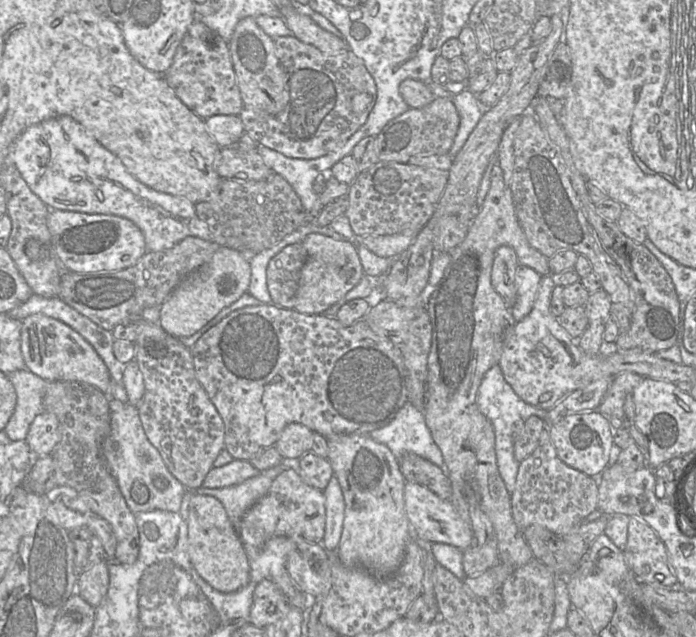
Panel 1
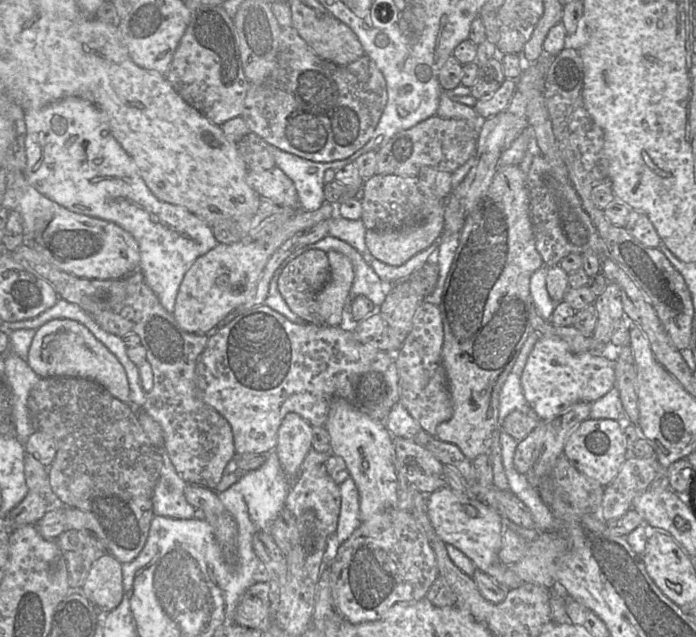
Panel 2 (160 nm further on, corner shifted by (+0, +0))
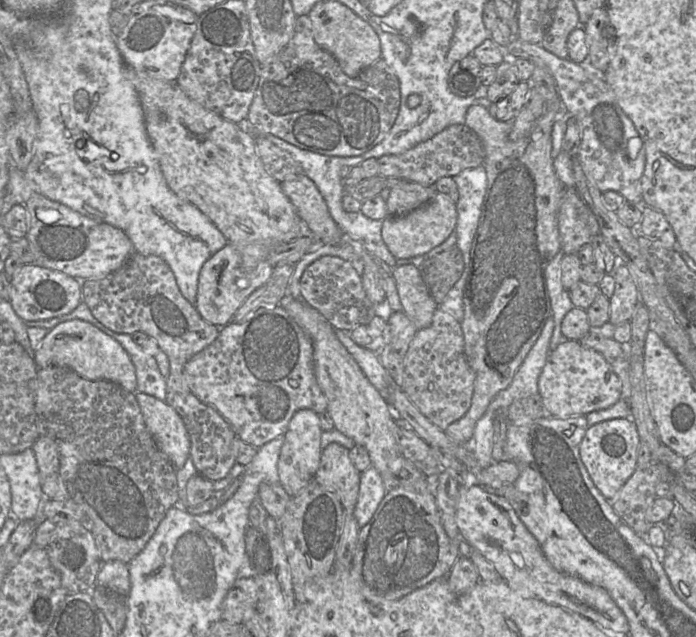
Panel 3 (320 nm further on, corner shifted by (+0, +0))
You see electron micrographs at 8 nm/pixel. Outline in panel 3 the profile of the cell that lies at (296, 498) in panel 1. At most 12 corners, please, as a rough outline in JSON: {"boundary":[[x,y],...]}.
{"boundary":[[331,443],[313,480],[339,496],[347,516],[357,503],[360,474],[349,450]]}

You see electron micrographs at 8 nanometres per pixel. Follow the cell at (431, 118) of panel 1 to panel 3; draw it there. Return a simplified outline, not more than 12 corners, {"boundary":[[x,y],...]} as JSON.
{"boundary":[[451,125],[399,155],[378,176],[434,186],[484,162],[478,135]]}

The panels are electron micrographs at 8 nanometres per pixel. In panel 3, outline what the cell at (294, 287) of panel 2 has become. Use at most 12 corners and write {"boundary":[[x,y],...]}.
{"boundary":[[322,256],[304,270],[300,297],[335,330],[376,316],[350,262]]}

